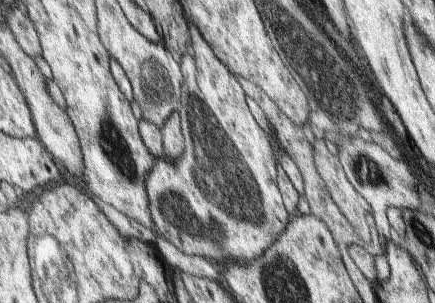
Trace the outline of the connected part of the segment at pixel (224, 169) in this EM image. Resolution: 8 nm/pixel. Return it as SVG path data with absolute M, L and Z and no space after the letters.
M187 20L190 46L193 56L181 55L179 70L182 82L189 91L186 103L189 127L195 143L187 152L189 142L185 140L185 162L174 164L174 160L156 160L155 167L147 174L147 195L151 196L151 220L155 220L155 233L160 234L177 250L187 255L198 255L217 262L227 256L235 261L249 261L262 256L279 234L291 223L289 212L283 207L283 198L276 186L275 158L267 135L251 116L241 86L237 84L223 64L211 53L197 28Z

